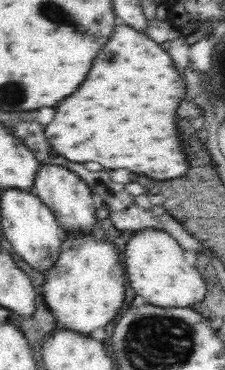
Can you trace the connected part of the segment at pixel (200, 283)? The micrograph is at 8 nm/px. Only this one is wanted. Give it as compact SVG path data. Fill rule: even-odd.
M149 227L133 232L125 249L125 272L135 294L141 294L149 304L159 307L191 307L205 298L205 280L199 270L185 259L185 249L173 235Z

